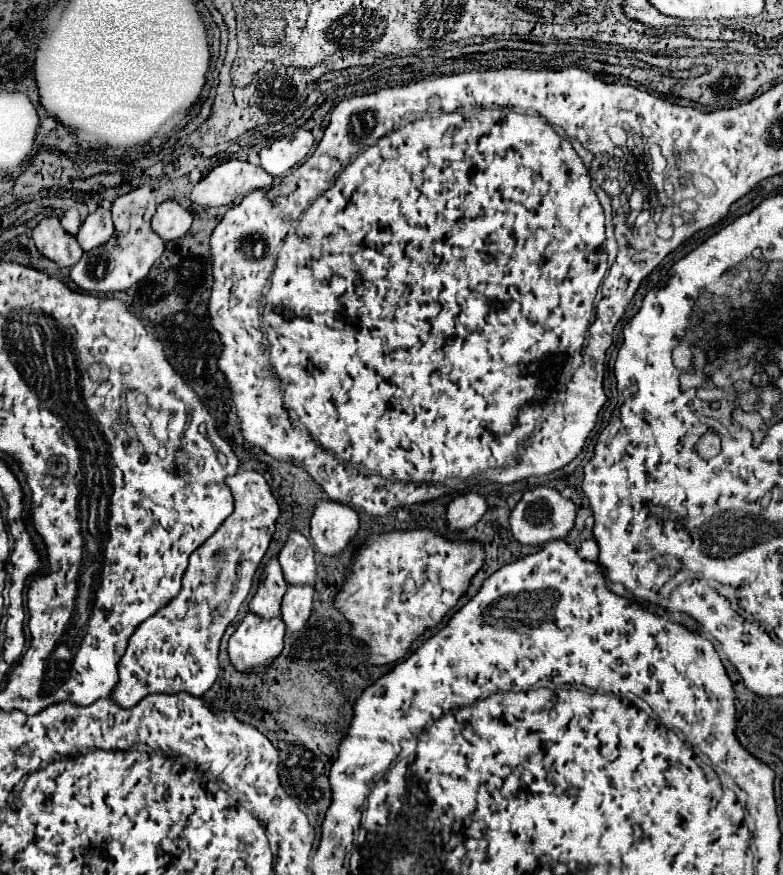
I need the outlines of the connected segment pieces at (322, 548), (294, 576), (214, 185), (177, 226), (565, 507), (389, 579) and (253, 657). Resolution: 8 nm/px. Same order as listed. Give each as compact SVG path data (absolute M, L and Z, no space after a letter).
M328 500L316 504L310 526L316 550L324 556L340 556L358 536L360 518L354 508Z
M290 532L284 548L278 554L284 580L288 586L316 584L316 562L314 562L314 548L312 544L300 534Z
M226 160L210 170L190 192L190 200L198 206L218 208L246 196L252 190L272 184L272 176L244 160Z
M172 200L162 202L156 214L152 216L152 230L162 240L176 240L184 236L190 230L190 224L192 224L192 214Z
M538 486L534 490L528 490L522 500L516 504L516 508L510 514L510 530L516 538L518 544L526 546L542 546L550 540L562 540L570 534L574 528L574 518L576 518L576 506L572 500L560 496L558 490Z
M410 530L370 536L350 566L352 572L346 576L346 582L338 592L336 608L354 624L354 638L368 642L372 650L368 662L382 666L402 658L416 636L420 636L426 628L440 624L444 614L450 608L454 608L458 598L466 592L470 578L480 570L482 560L484 550L480 544L450 542L430 530Z
M246 614L242 624L228 640L228 660L240 672L266 670L282 652L286 626L282 618L258 618L256 614Z

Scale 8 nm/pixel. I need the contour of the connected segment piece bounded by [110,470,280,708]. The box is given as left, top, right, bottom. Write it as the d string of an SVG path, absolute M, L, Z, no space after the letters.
M238 470L234 476L228 476L226 482L234 496L234 512L222 522L216 534L212 534L198 550L192 552L190 566L186 568L182 578L180 594L172 602L168 602L168 606L162 606L152 618L148 618L148 622L142 622L128 642L126 654L118 666L120 680L116 684L116 690L112 690L110 694L110 698L122 708L136 706L148 694L176 694L184 690L192 696L204 696L204 692L210 690L218 678L220 640L228 624L236 618L242 602L250 594L252 578L268 550L268 544L274 534L274 524L280 516L280 506L270 494L268 482L262 474Z

